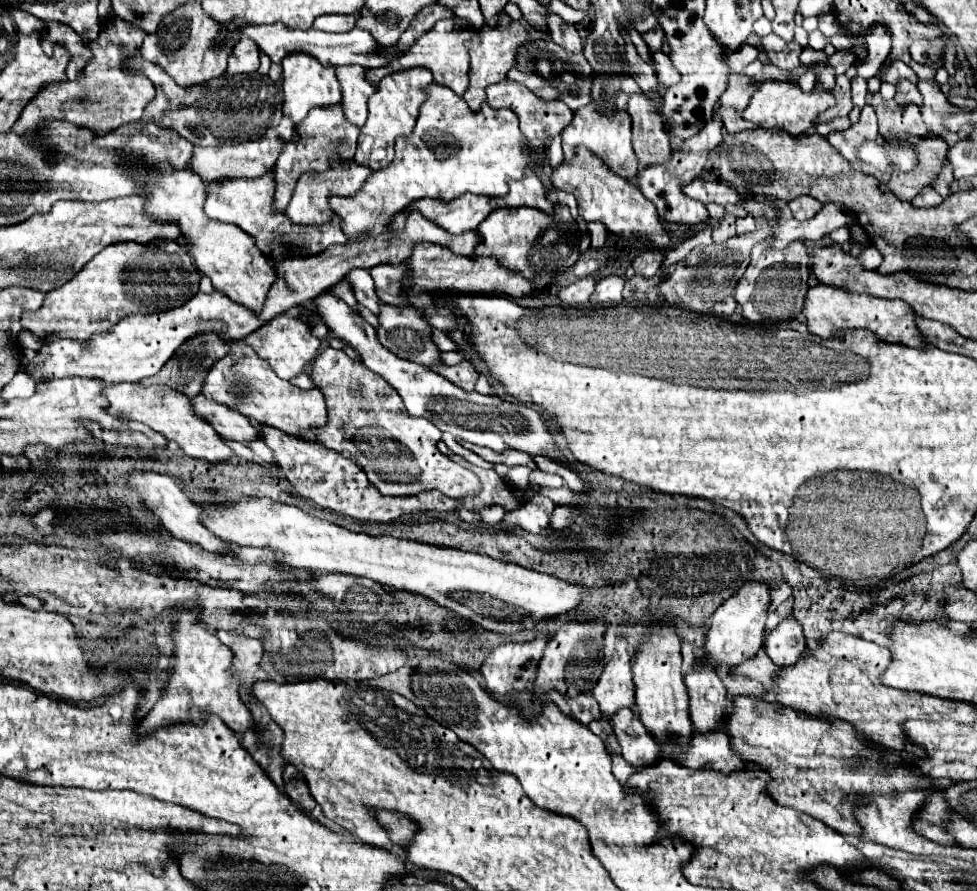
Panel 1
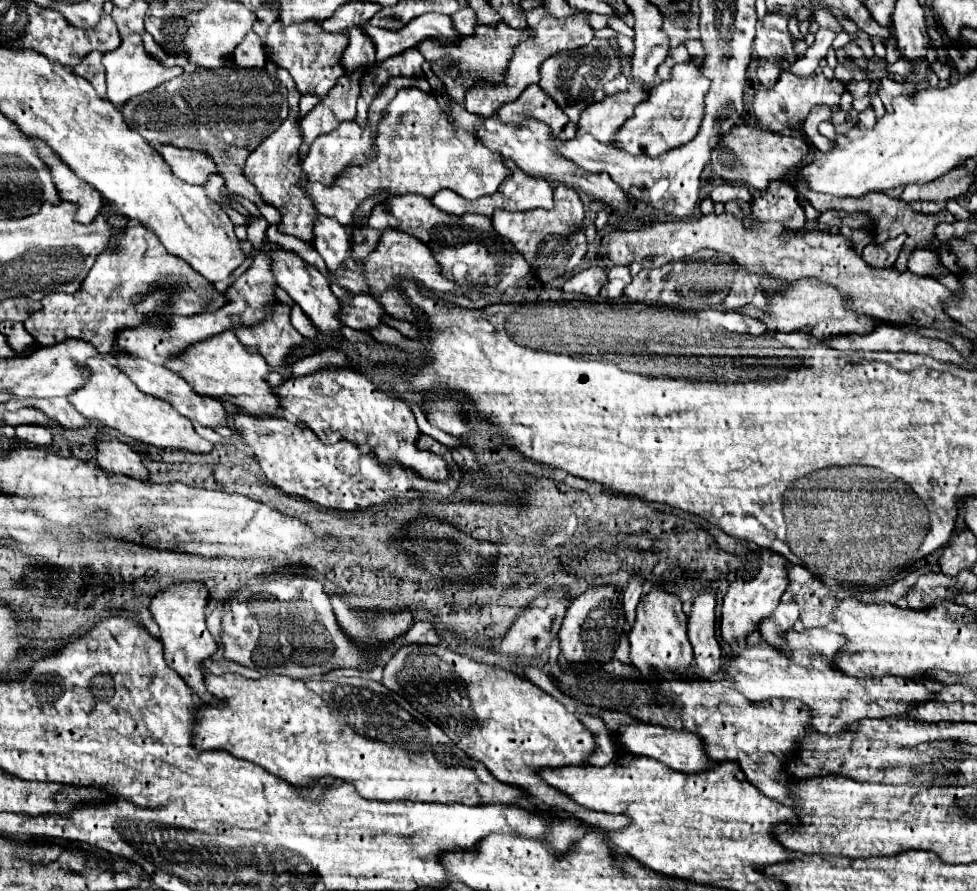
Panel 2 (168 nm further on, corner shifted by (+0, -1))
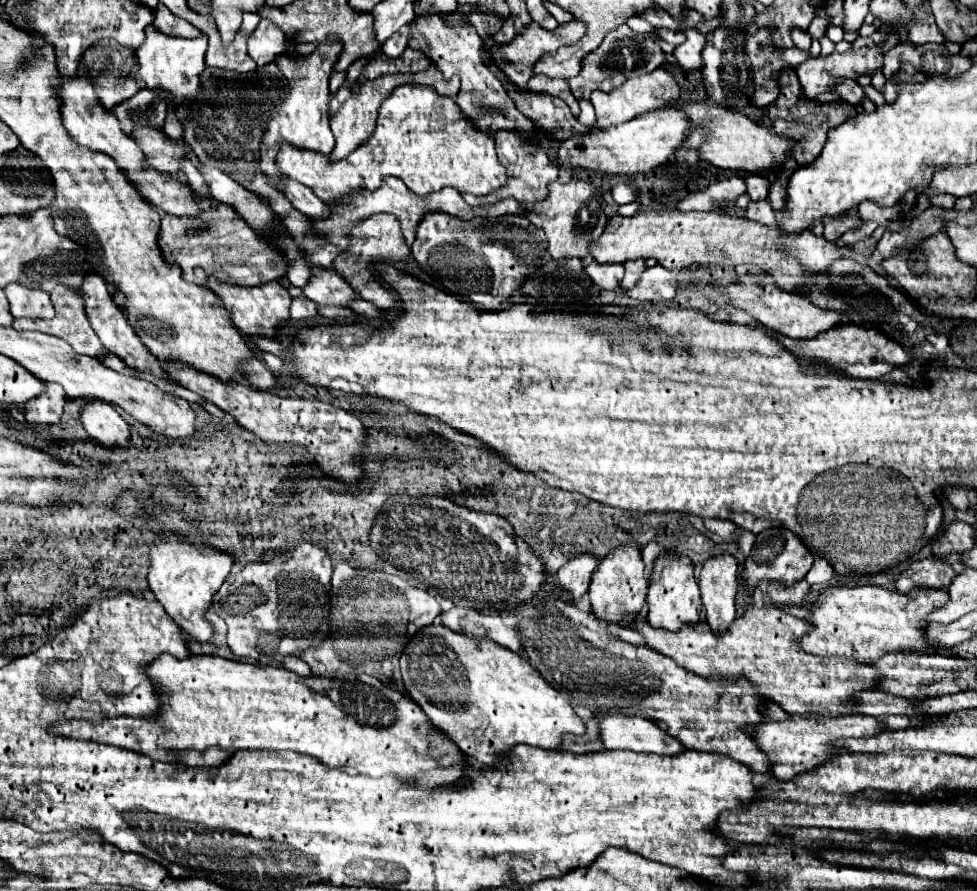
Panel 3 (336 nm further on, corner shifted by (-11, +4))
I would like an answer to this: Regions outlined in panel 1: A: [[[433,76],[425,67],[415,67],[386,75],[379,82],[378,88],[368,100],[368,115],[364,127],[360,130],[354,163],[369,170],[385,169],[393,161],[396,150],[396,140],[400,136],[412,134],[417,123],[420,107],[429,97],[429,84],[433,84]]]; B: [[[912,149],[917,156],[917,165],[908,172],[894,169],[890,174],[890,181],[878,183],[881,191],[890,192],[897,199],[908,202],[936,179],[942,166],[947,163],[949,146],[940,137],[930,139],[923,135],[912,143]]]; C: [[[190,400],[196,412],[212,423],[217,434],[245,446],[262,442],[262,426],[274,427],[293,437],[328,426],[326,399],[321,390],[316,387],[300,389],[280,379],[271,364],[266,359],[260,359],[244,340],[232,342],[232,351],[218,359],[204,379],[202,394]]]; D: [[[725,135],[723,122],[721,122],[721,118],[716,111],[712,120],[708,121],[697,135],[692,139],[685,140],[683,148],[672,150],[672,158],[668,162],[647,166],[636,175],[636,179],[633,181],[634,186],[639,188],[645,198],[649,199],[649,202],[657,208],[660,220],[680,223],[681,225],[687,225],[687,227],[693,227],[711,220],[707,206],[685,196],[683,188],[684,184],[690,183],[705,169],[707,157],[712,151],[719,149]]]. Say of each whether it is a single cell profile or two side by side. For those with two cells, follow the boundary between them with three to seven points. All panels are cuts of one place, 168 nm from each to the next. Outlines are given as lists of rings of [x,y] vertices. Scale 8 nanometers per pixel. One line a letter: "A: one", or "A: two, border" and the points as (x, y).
A: one
B: one
C: two, border (202, 393), (206, 398), (240, 412), (254, 421), (259, 427)
D: one

